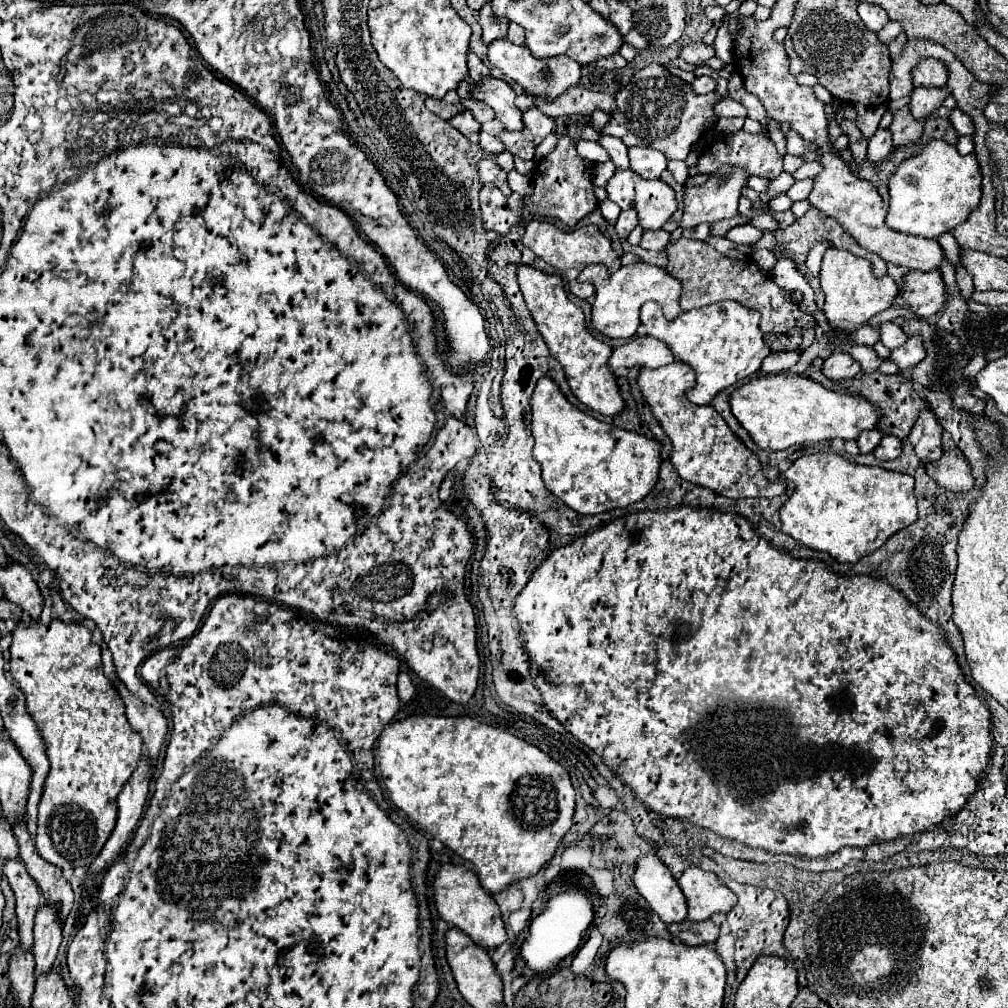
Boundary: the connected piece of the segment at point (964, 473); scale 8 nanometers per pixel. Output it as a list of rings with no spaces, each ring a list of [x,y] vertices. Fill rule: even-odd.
[[[945,448],[937,462],[925,462],[925,470],[941,488],[953,492],[967,492],[975,484],[969,462],[957,448]]]

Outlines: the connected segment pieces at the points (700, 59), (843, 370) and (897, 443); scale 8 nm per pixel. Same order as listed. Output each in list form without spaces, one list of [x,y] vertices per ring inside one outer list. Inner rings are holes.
[[[691,44],[691,46],[685,46],[681,50],[681,58],[689,64],[697,64],[701,66],[705,60],[713,58],[715,56],[715,46],[713,44]]]
[[[833,352],[833,356],[829,356],[823,364],[823,374],[831,380],[855,378],[859,372],[861,372],[861,366],[857,366],[857,362],[845,352]]]
[[[883,436],[873,454],[877,460],[895,460],[901,454],[901,440],[897,436]]]

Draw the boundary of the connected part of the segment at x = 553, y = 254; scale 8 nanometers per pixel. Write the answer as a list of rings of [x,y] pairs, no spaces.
[[[533,220],[525,226],[525,234],[521,238],[521,242],[531,248],[541,260],[545,260],[547,264],[555,266],[559,272],[563,272],[567,278],[569,278],[569,288],[575,296],[581,296],[581,298],[589,298],[595,294],[593,290],[593,284],[591,282],[585,282],[585,284],[579,284],[577,282],[577,276],[581,274],[581,270],[589,264],[603,264],[607,266],[608,272],[614,273],[621,267],[621,260],[619,256],[613,252],[611,248],[611,242],[599,232],[599,228],[595,228],[593,224],[589,226],[583,226],[579,230],[573,230],[573,232],[563,232],[559,230],[557,226],[549,224],[549,222],[539,222],[539,220]]]

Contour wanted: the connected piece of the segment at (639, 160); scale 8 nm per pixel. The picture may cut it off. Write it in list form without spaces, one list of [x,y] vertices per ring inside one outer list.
[[[629,148],[629,160],[631,160],[631,170],[635,170],[639,176],[647,180],[659,178],[661,172],[667,168],[665,154],[653,148]]]

